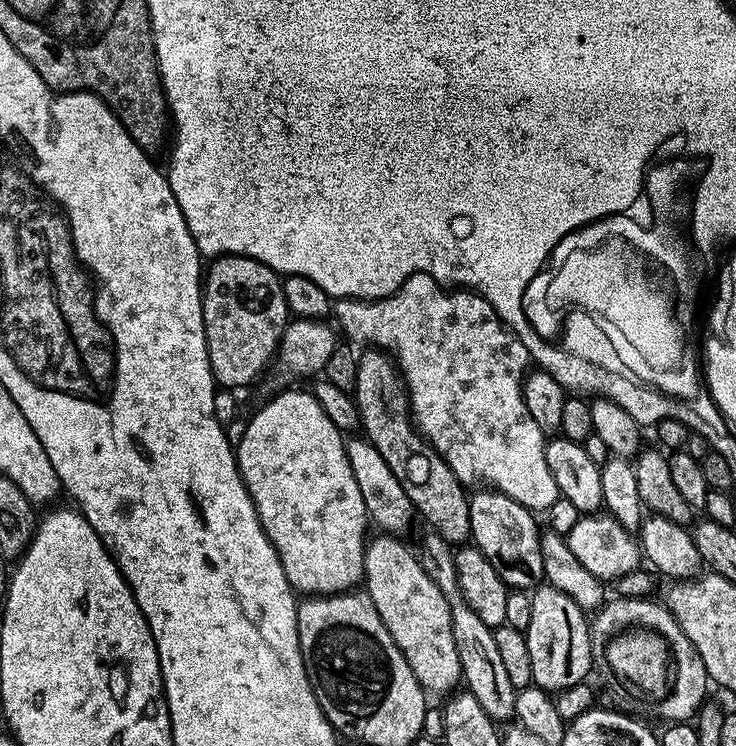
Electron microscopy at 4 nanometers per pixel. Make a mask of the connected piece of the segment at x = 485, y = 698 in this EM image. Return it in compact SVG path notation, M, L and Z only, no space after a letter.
M433 530L426 532L420 540L420 548L418 547L420 565L422 570L426 570L426 574L430 574L430 578L438 586L438 590L442 590L442 594L450 606L454 642L460 659L463 683L466 685L467 691L472 692L478 698L482 710L486 710L486 714L492 721L511 721L516 715L518 689L513 686L510 677L506 675L506 665L502 662L502 653L494 643L494 631L486 626L486 622L482 622L482 618L469 604L464 596L464 591L460 588L453 545L446 543L439 533Z

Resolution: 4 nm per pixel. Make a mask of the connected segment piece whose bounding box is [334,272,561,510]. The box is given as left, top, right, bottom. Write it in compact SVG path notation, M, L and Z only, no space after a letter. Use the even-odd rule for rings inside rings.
M416 272L406 278L398 291L381 300L337 299L334 316L340 319L349 341L365 340L365 345L390 350L408 385L415 423L461 484L494 486L495 491L505 492L514 502L533 510L546 510L561 499L558 482L554 482L554 474L546 466L546 433L526 410L524 378L530 368L528 351L489 300L479 292L449 290L433 276Z

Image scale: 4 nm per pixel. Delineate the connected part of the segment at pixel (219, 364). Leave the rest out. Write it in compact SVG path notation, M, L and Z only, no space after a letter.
M218 256L209 264L202 280L206 350L217 385L240 390L267 366L268 340L279 342L288 328L284 285L274 269L249 256Z

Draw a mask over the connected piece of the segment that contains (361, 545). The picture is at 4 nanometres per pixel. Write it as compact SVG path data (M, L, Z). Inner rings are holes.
M311 391L280 392L269 404L262 405L252 418L250 417L240 444L235 445L234 448L236 462L240 466L240 474L244 478L244 485L248 487L250 498L254 502L260 524L263 525L264 532L271 538L272 545L276 547L276 553L282 562L282 568L286 570L286 578L290 582L290 586L300 594L333 596L337 592L355 589L364 579L364 549L366 547L364 531L370 528L370 521L366 502L362 502L362 494L358 491L358 482L354 478L354 470L350 470L350 462L344 449L345 443L345 433L341 432L338 426L334 426L334 422L330 422L330 418L326 418L326 410L322 410L315 394Z

